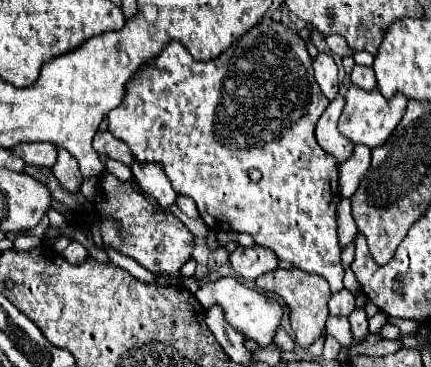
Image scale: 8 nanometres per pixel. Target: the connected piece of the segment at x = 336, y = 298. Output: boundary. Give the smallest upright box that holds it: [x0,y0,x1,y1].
[328,289,354,317]

